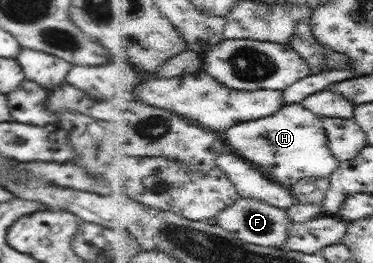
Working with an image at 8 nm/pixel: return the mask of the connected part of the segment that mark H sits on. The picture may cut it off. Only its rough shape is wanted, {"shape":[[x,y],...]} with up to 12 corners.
{"shape":[[287,103],[227,132],[229,149],[291,185],[341,168],[323,117]]}

